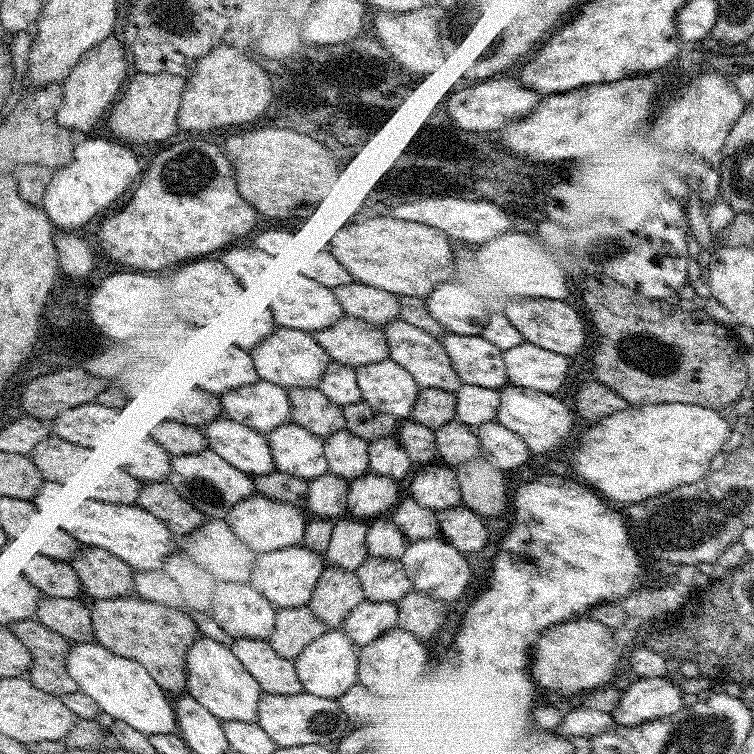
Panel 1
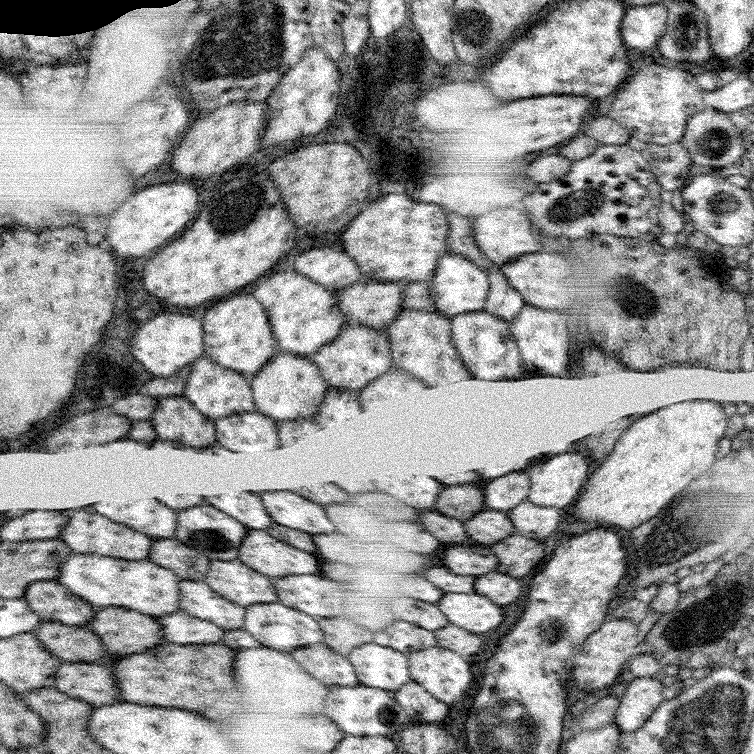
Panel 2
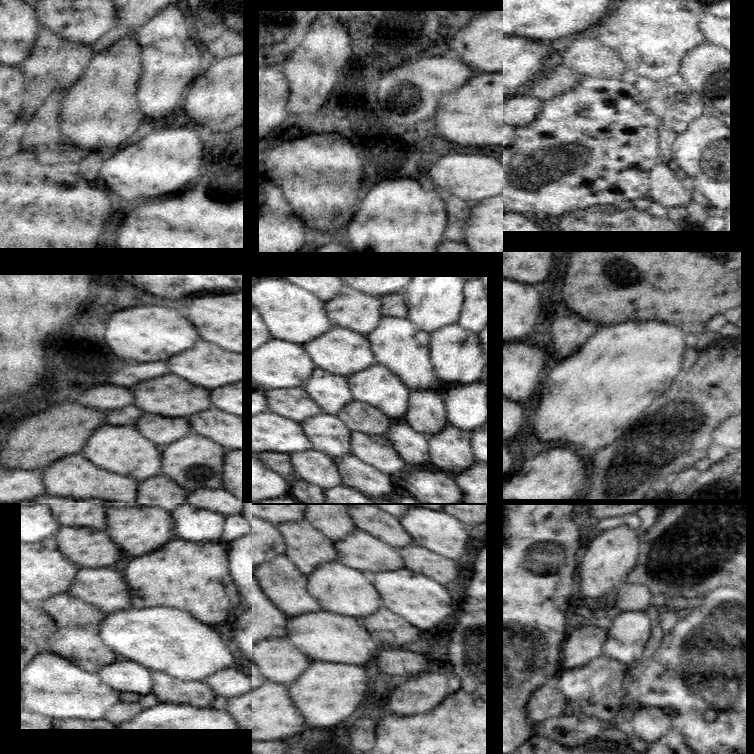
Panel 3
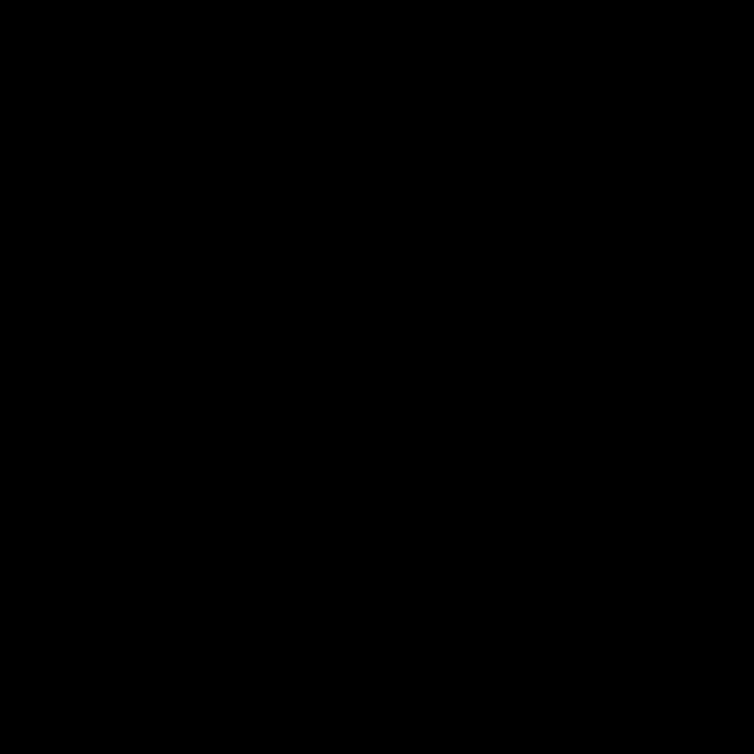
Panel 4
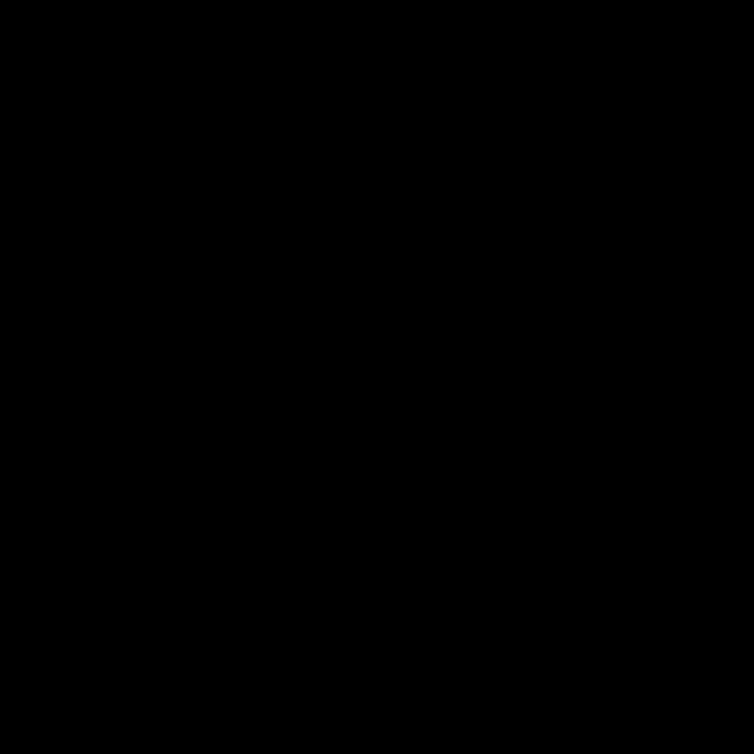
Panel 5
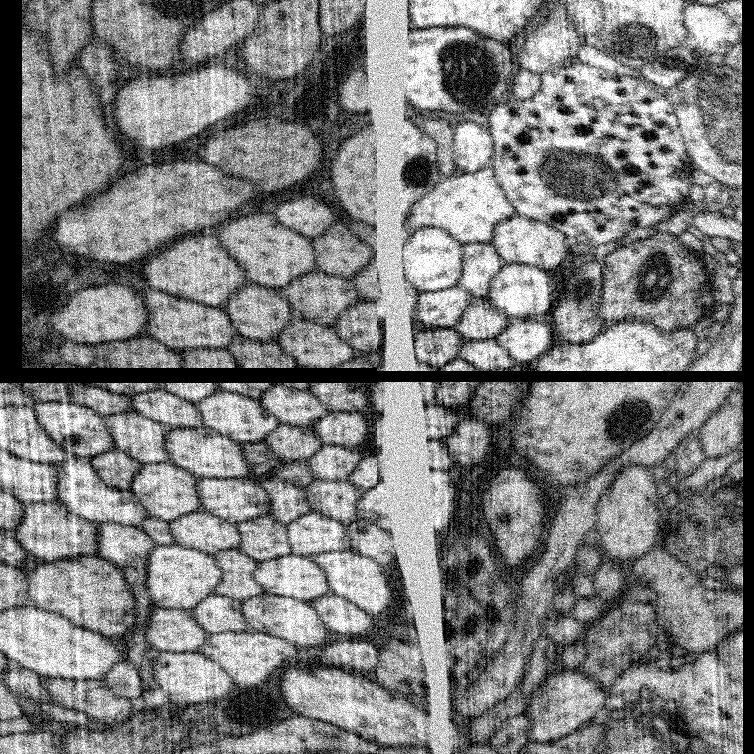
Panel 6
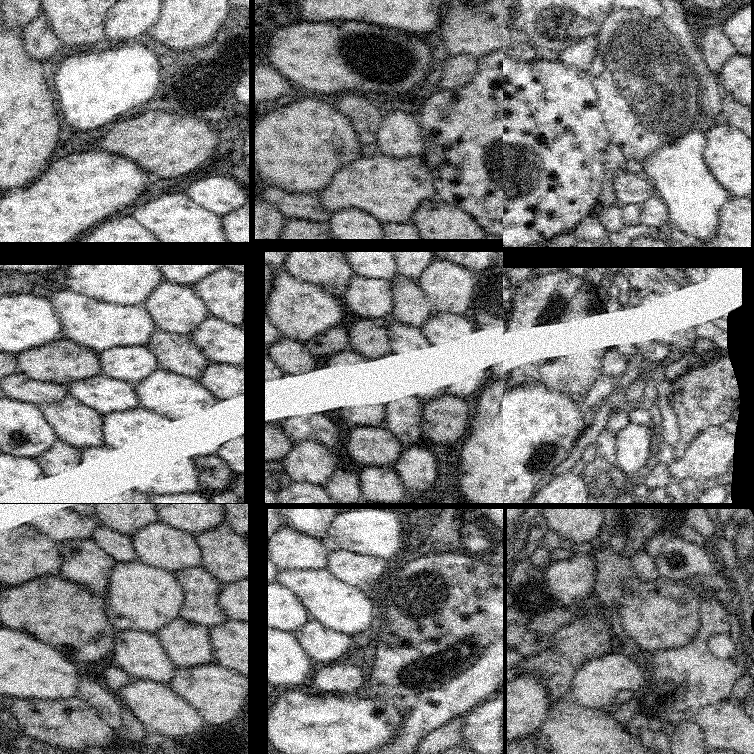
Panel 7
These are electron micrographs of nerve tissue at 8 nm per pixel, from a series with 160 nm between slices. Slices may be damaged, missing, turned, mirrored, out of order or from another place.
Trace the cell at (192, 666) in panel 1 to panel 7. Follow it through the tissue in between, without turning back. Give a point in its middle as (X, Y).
(139, 597)

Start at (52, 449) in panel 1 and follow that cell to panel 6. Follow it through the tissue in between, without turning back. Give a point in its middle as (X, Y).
(14, 428)

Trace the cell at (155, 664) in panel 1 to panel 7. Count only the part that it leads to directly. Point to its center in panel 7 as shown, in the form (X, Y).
(49, 609)

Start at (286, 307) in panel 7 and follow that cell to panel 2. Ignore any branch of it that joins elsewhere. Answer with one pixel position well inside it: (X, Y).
(403, 481)

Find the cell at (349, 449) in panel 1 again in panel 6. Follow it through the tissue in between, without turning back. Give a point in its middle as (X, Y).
(294, 408)

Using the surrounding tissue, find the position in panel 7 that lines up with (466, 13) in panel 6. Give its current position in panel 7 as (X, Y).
(397, 2)

